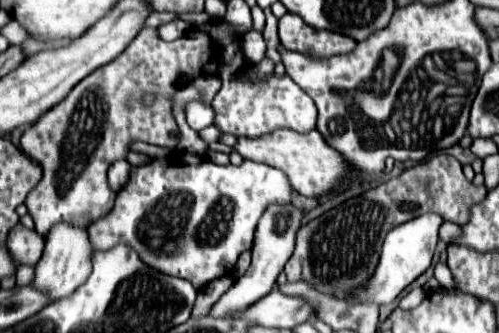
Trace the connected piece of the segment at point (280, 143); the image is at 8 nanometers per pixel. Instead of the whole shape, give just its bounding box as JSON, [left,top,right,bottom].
[234,129,350,197]

